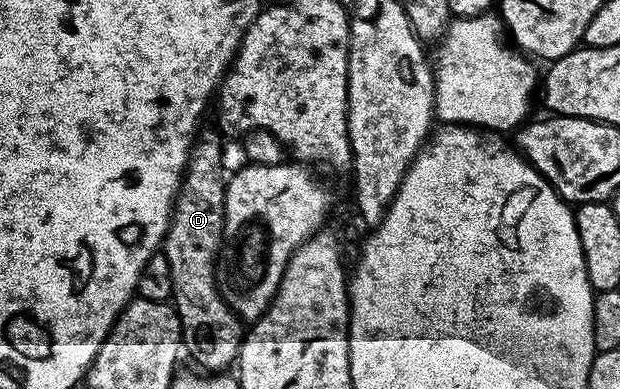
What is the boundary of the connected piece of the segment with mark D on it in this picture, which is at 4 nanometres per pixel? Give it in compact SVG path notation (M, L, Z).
M203 129L193 142L162 247L162 253L170 264L170 302L179 317L185 353L189 353L197 365L195 367L205 373L229 369L228 366L231 363L233 365L239 355L244 335L243 323L229 309L218 285L218 257L223 247L227 179L222 140L216 131Z

